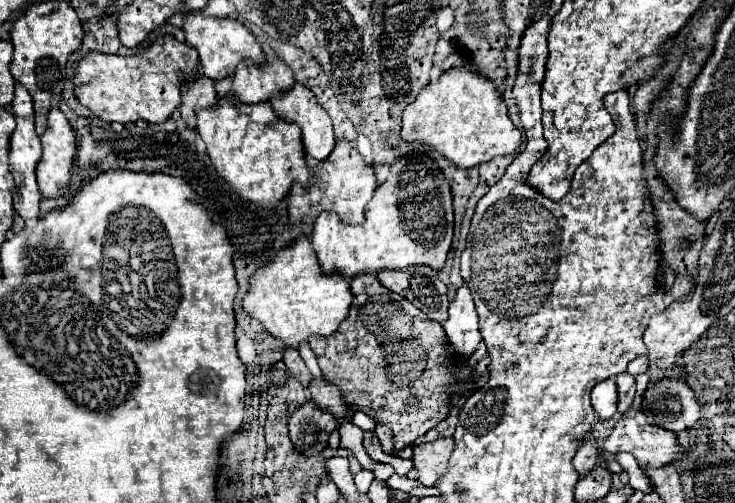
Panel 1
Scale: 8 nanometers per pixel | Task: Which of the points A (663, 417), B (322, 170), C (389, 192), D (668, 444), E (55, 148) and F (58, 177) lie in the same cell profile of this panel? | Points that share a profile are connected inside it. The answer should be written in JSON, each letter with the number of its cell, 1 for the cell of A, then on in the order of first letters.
{"A":1,"B":2,"C":3,"D":4,"E":5,"F":5}

